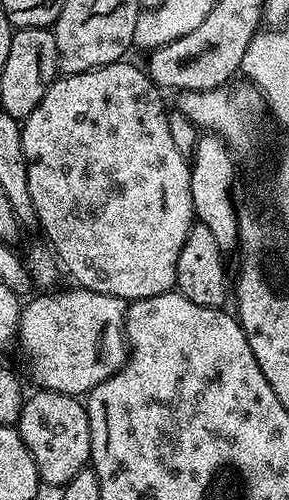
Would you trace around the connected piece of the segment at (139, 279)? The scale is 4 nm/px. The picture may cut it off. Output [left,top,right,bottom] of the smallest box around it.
[22,61,196,301]

